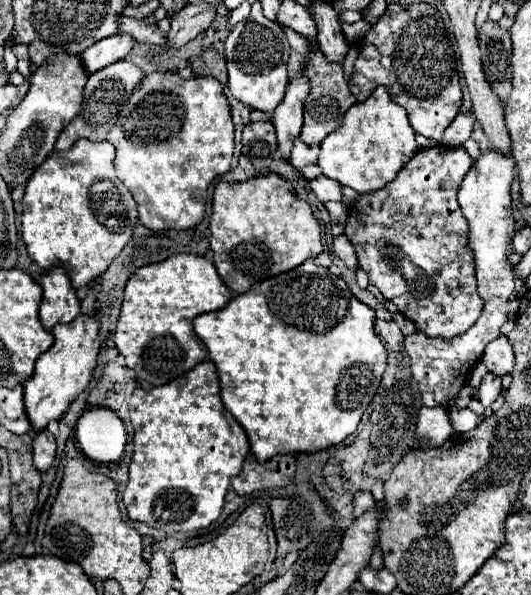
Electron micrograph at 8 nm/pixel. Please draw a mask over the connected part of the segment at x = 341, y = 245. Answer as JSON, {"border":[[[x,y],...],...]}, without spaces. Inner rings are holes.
{"border":[[[344,235],[334,237],[334,251],[336,251],[336,255],[338,255],[350,269],[358,269],[358,265],[356,265],[356,255],[354,255],[354,247],[352,247],[352,243],[350,243]]]}

